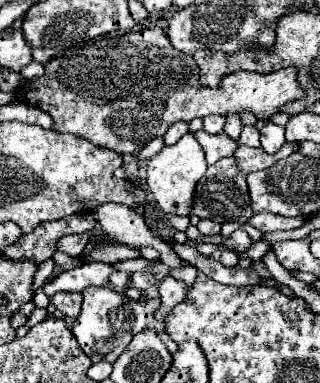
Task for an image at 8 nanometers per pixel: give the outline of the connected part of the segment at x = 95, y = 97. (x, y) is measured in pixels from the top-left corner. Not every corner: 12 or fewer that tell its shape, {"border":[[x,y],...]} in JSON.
{"border":[[158,27],[48,61],[16,97],[122,155],[176,121],[304,95],[292,67],[202,87]]}

